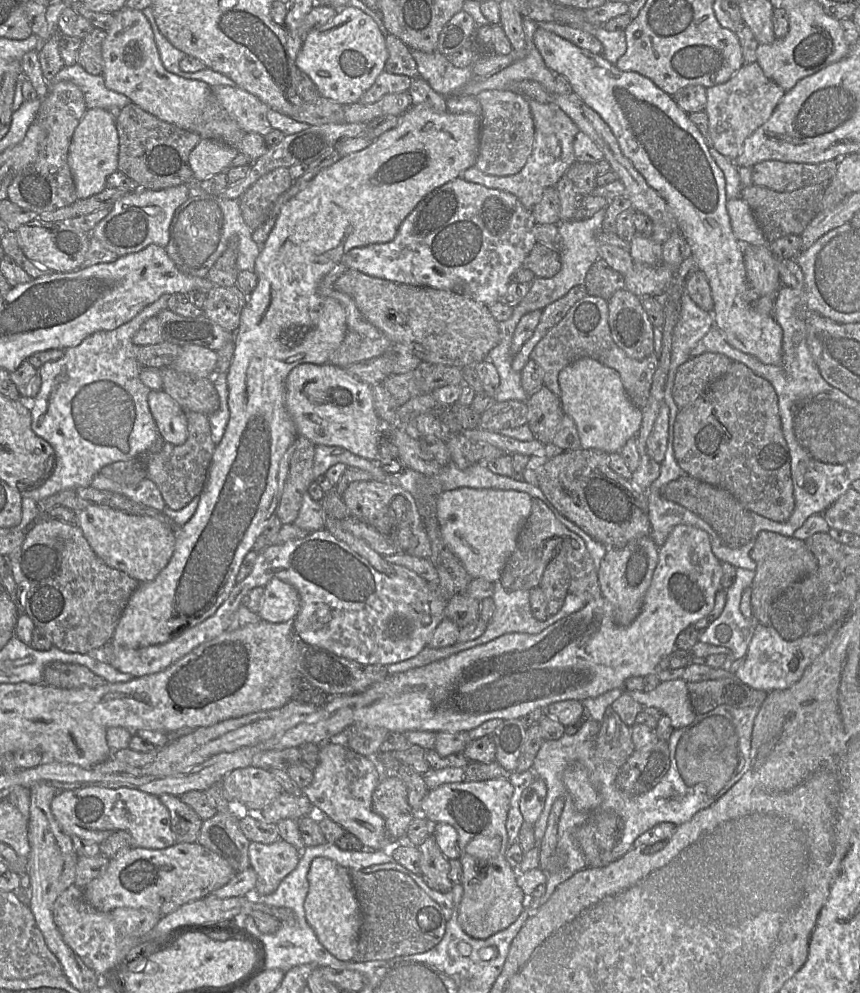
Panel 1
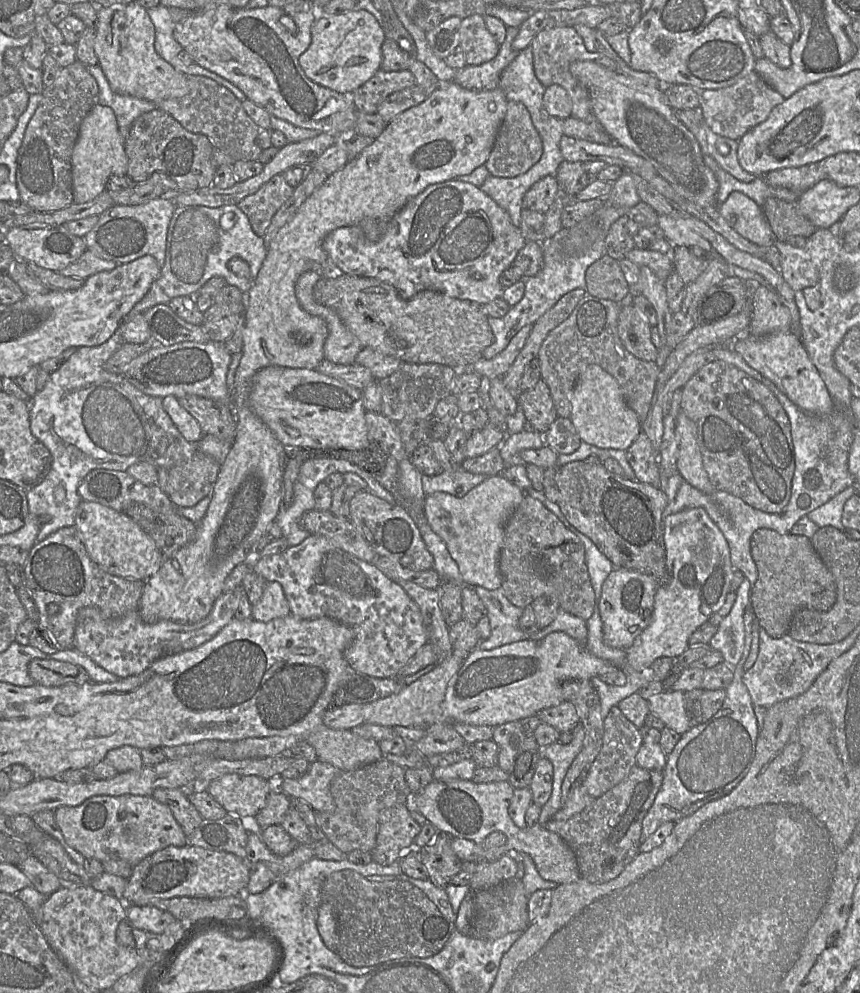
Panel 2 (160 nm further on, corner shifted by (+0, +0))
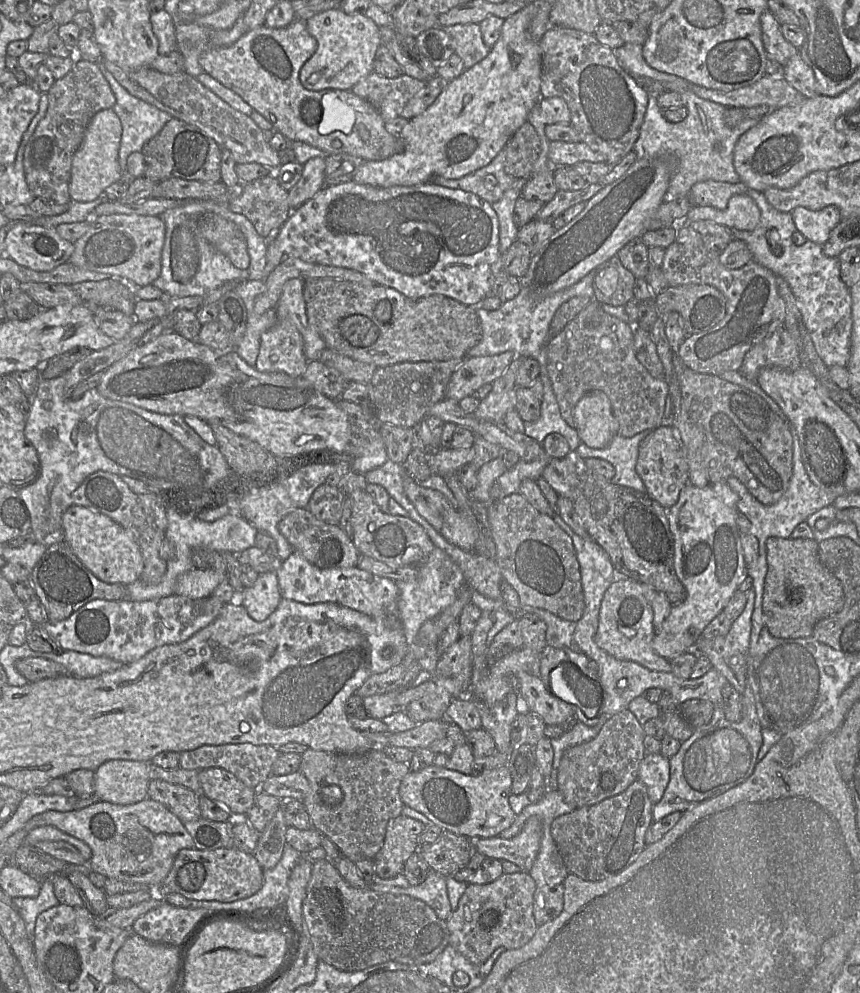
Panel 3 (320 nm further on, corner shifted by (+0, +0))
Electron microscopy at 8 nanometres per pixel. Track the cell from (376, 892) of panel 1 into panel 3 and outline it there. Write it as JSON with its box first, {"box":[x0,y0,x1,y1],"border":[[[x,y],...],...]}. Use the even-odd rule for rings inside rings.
{"box":[302,859,449,971],"border":[[[327,859],[313,862],[302,913],[318,960],[340,971],[362,971],[388,961],[410,965],[427,964],[434,961],[449,945],[446,921],[440,919],[426,903],[404,894],[377,893],[368,887],[355,888],[341,877],[334,864]]]}

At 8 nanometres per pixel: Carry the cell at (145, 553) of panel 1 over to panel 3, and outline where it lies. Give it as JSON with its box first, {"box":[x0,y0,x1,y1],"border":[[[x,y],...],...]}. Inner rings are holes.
{"box":[62,505,144,586],"border":[[[72,505],[62,516],[62,526],[64,541],[97,578],[125,586],[139,580],[144,569],[140,547],[130,532],[111,518],[86,507]]]}

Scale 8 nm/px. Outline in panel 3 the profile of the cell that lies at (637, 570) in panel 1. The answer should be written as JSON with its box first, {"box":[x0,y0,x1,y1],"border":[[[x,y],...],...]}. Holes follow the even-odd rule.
{"box":[595,577,671,672],"border":[[[619,577],[606,590],[600,609],[595,642],[599,648],[614,658],[633,661],[656,672],[671,672],[670,661],[659,656],[652,647],[655,628],[653,610],[641,590],[641,583],[627,577]]]}

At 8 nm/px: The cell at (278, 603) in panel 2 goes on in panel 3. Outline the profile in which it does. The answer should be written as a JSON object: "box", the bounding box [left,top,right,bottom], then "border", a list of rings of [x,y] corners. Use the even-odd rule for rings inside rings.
{"box":[236,572,282,622],"border":[[[265,572],[259,574],[252,587],[246,587],[237,594],[236,600],[245,607],[247,613],[253,620],[262,622],[277,609],[282,598],[277,575],[275,572]]]}

